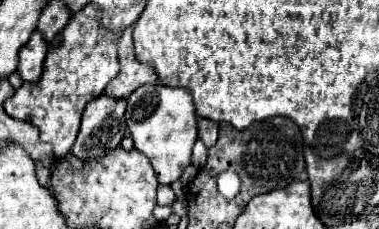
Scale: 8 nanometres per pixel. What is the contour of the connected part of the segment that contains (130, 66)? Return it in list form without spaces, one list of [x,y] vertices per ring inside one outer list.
[[[132,27],[124,29],[120,41],[118,41],[118,59],[120,59],[120,73],[106,85],[106,95],[110,97],[122,97],[126,99],[128,93],[134,93],[134,89],[156,83],[158,73],[152,65],[144,65],[136,59],[134,45],[132,45]]]

